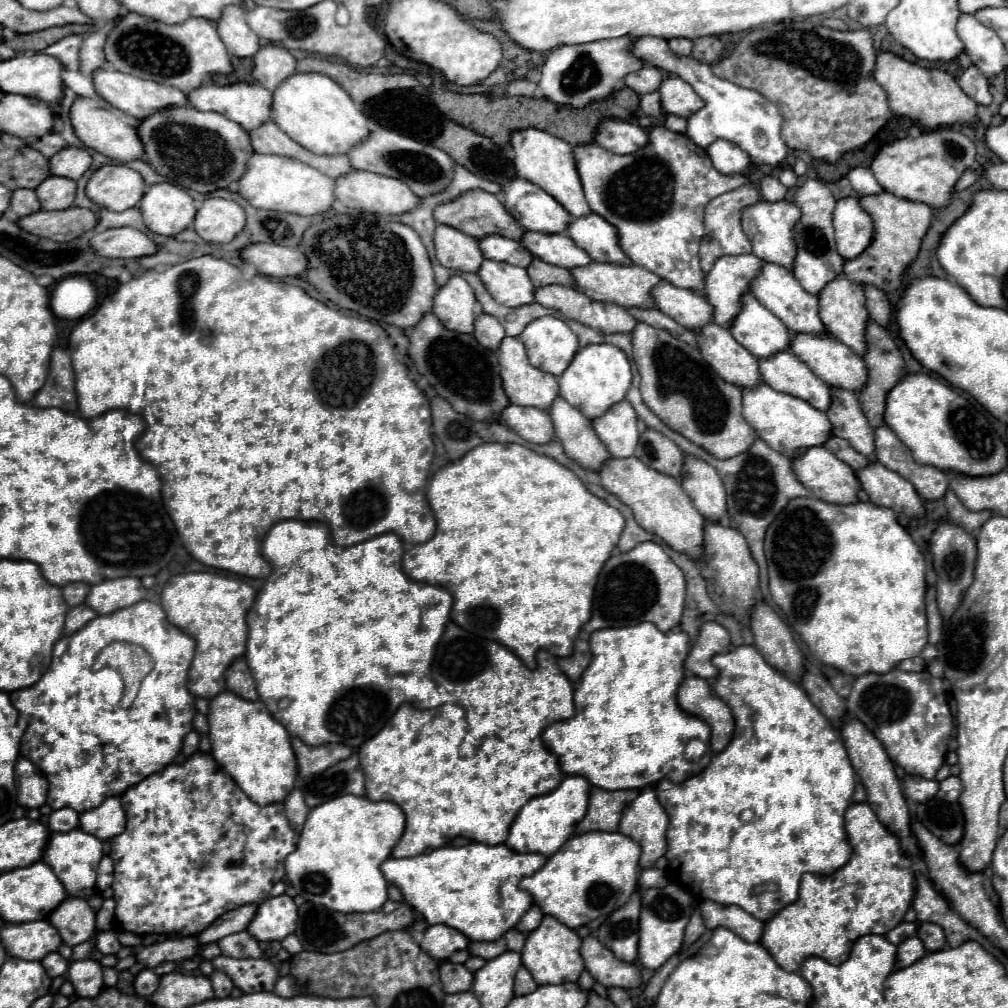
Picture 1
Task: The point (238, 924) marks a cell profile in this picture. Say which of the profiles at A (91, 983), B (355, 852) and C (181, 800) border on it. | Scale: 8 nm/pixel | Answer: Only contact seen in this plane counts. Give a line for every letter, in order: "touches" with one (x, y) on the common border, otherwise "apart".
A: apart
B: apart
C: touches (226, 912)

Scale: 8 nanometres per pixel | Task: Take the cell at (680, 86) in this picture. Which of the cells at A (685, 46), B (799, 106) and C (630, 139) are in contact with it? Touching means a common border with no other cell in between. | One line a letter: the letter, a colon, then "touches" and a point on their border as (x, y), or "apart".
A: apart
B: apart
C: apart

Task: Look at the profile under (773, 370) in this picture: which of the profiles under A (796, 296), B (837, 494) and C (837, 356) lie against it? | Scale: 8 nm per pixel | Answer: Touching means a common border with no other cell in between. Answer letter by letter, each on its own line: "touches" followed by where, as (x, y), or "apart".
A: apart
B: apart
C: touches (810, 368)

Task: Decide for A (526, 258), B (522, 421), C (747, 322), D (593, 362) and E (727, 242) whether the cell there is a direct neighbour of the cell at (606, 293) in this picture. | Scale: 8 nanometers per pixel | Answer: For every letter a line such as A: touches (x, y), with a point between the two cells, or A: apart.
A: apart
B: apart
C: apart
D: apart
E: apart

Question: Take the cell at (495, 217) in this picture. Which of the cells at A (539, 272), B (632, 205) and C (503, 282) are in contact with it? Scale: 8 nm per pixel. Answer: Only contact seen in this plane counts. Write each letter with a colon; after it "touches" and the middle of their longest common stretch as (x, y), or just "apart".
A: apart
B: apart
C: apart

